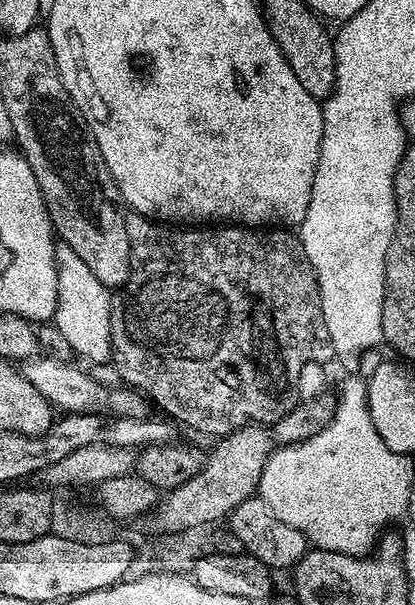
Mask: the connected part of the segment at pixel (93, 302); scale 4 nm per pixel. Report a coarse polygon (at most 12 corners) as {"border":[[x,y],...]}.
{"border":[[59,244],[52,323],[79,358],[111,360],[112,293]]}

